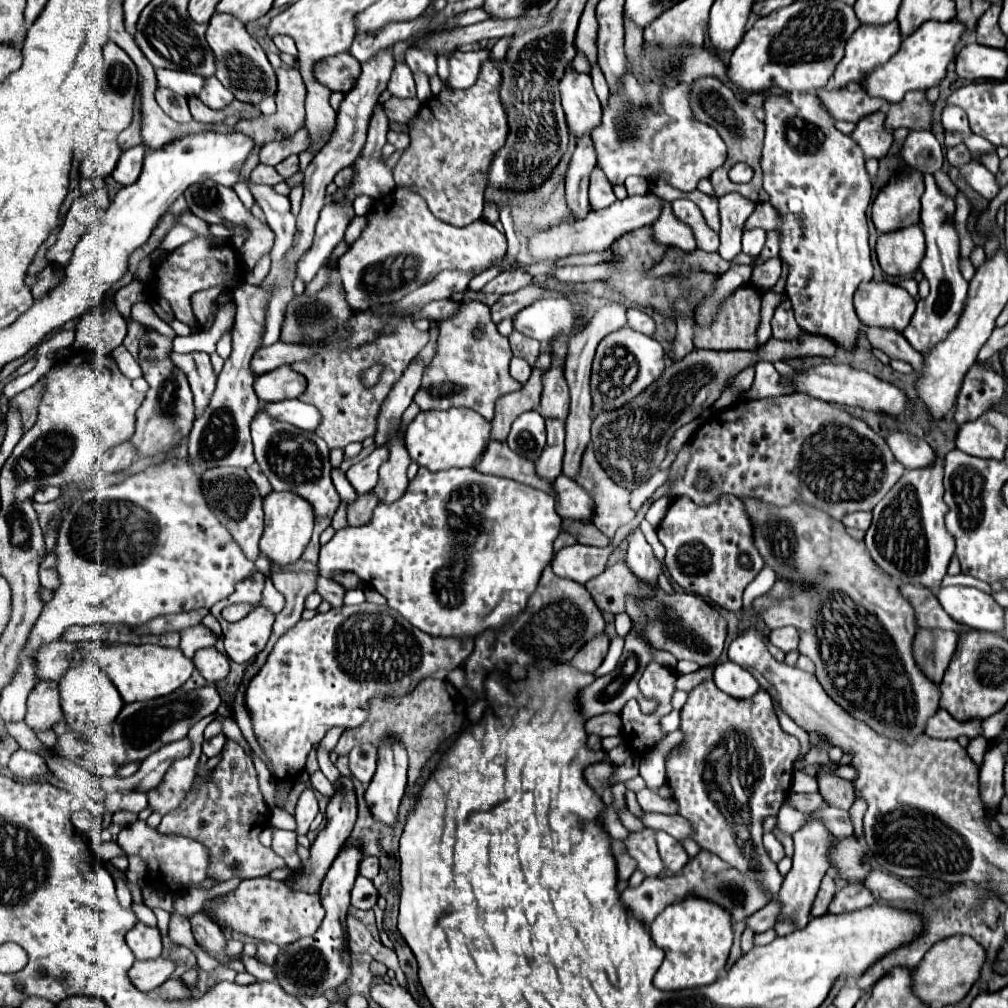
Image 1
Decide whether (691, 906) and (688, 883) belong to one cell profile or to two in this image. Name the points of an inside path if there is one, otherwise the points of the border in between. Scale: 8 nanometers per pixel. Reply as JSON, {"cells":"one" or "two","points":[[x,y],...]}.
{"cells":"two","points":[[654,920],[668,905],[679,903],[684,897],[690,895],[714,901],[714,903],[718,903],[718,905],[727,909],[730,913]]}

